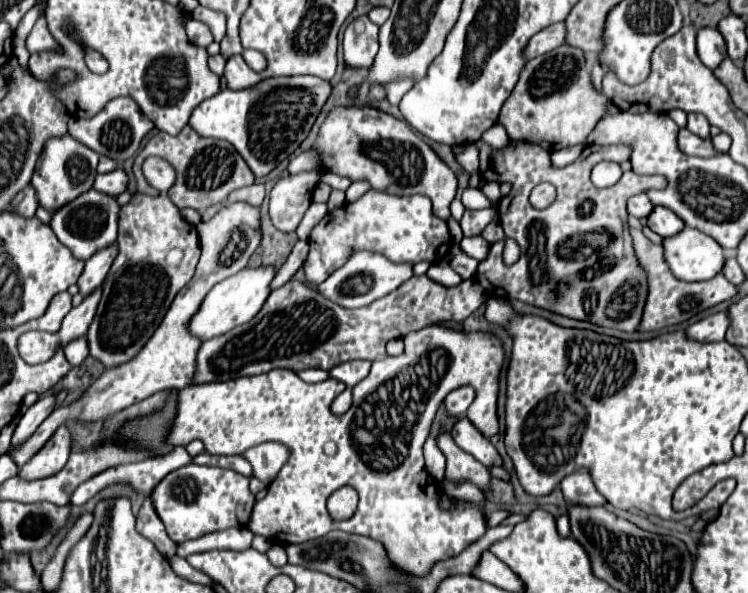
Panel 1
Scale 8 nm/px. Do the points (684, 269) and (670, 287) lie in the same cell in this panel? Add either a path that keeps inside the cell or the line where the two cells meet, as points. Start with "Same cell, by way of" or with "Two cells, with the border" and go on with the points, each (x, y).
Two cells, with the border (662, 245), (664, 258), (670, 267), (671, 273), (684, 282), (706, 281), (722, 273)

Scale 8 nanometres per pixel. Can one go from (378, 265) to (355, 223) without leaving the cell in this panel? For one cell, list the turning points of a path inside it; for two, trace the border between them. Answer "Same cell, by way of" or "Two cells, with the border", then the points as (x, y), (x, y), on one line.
Two cells, with the border (317, 288), (348, 261), (353, 251), (369, 250), (370, 252), (383, 254), (392, 262), (407, 262), (413, 265)

